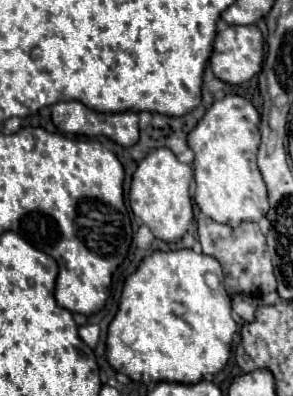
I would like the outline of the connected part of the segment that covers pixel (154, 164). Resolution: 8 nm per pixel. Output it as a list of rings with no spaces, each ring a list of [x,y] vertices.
[[[156,149],[154,153],[146,155],[134,177],[132,177],[132,187],[128,193],[130,207],[134,215],[150,227],[154,237],[166,241],[166,243],[176,243],[188,233],[188,227],[194,219],[194,209],[192,209],[192,197],[190,197],[190,183],[192,183],[192,167],[186,163],[180,163],[176,155],[170,149]]]

